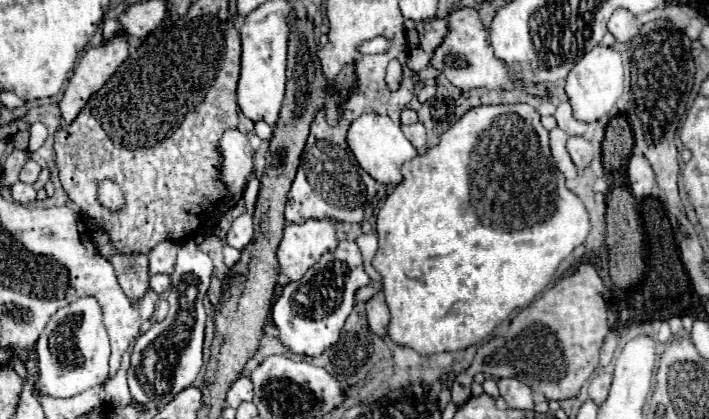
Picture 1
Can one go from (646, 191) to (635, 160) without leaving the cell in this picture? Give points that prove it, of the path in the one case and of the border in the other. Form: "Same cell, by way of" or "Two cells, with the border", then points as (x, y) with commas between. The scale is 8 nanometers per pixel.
Same cell, by way of (641, 176)

